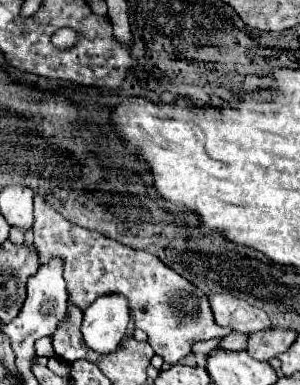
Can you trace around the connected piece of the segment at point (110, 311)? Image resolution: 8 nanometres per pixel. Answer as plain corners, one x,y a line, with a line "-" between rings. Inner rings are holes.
111,294
95,300
87,310
81,326
83,342
97,354
111,354
119,348
129,324
125,296

